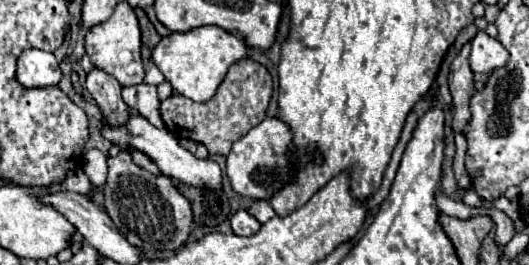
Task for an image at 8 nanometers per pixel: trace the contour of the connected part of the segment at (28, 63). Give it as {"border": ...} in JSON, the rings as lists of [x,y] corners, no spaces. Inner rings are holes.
{"border":[[[30,48],[24,50],[18,60],[16,78],[26,88],[44,88],[56,86],[62,78],[62,72],[52,52]]]}

